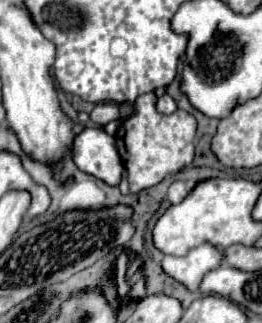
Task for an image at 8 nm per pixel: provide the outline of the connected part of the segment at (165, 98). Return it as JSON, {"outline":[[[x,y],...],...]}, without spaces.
{"outline":[[[163,94],[159,98],[159,102],[157,102],[157,110],[163,112],[163,114],[173,114],[177,110],[177,104],[175,104],[175,100],[169,94]]]}

